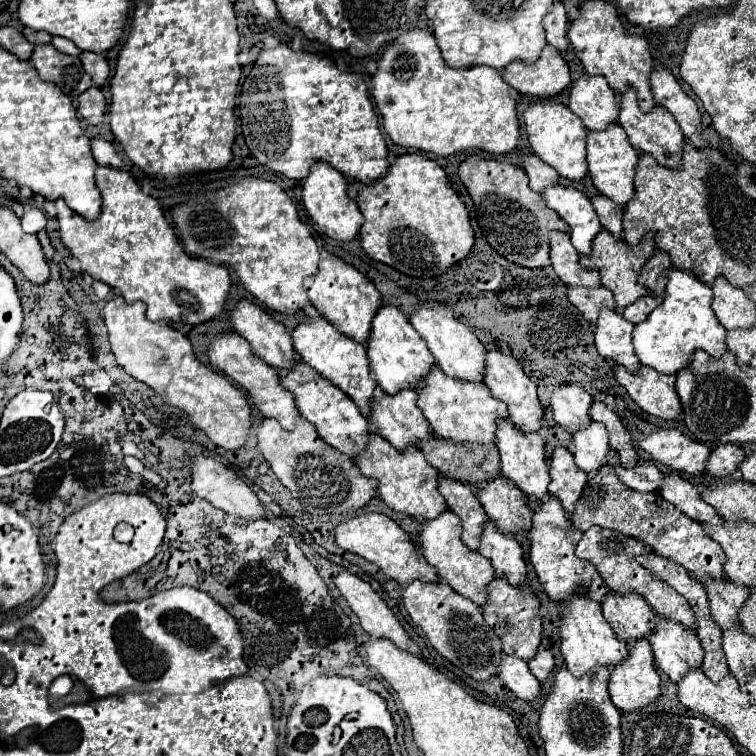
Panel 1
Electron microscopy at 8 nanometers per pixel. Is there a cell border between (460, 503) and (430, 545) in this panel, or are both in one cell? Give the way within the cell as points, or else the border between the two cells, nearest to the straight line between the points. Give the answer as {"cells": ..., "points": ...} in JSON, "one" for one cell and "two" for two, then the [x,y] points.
{"cells":"two","points":[[448,508],[451,511],[454,511],[461,518],[461,539],[471,549],[478,550]]}

